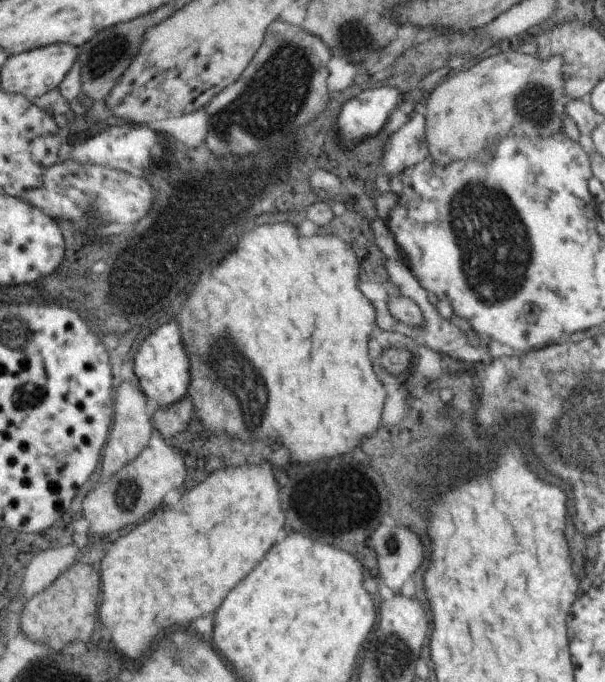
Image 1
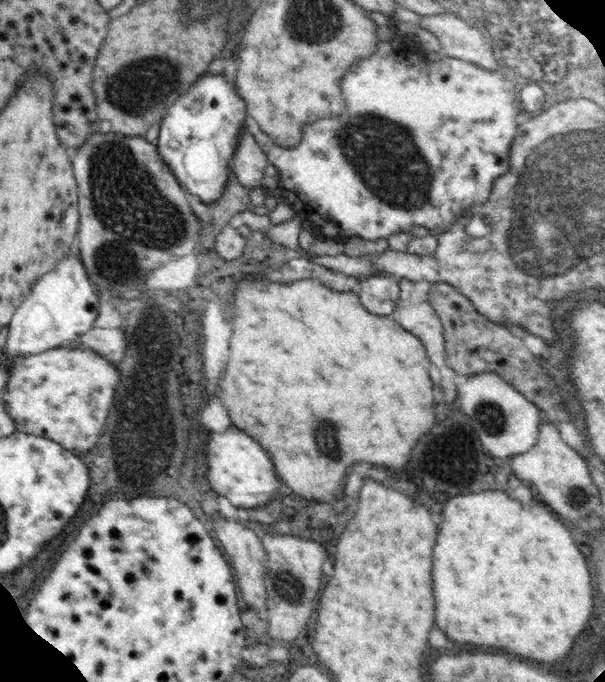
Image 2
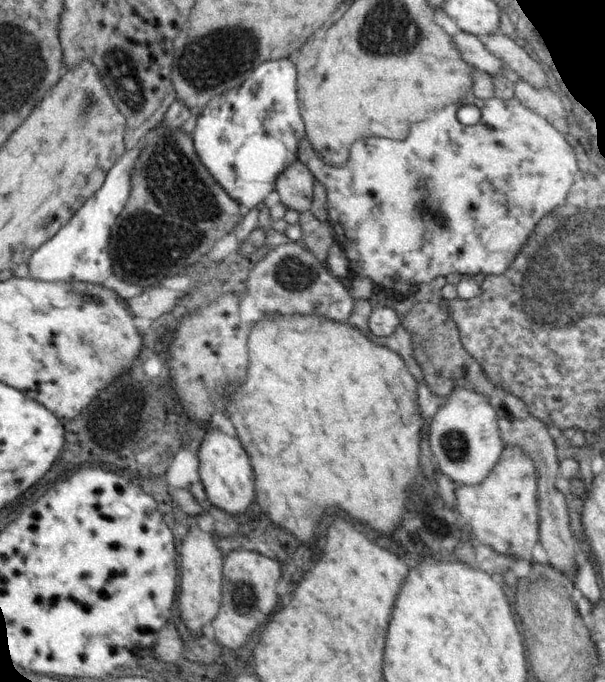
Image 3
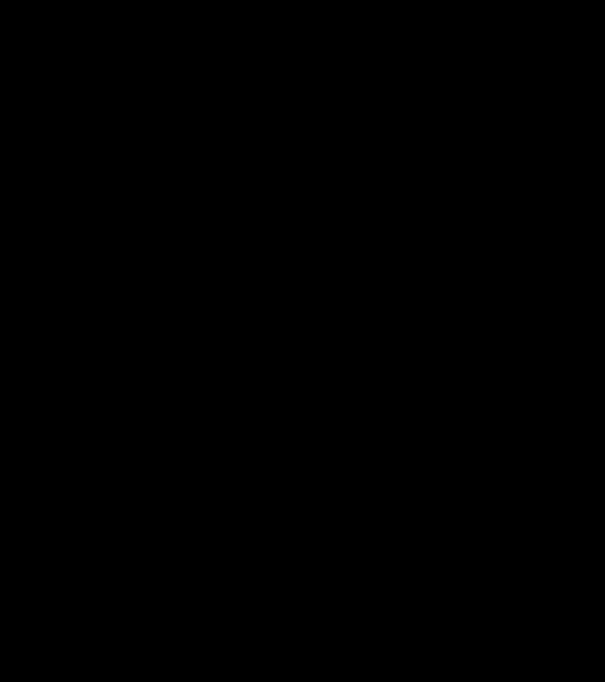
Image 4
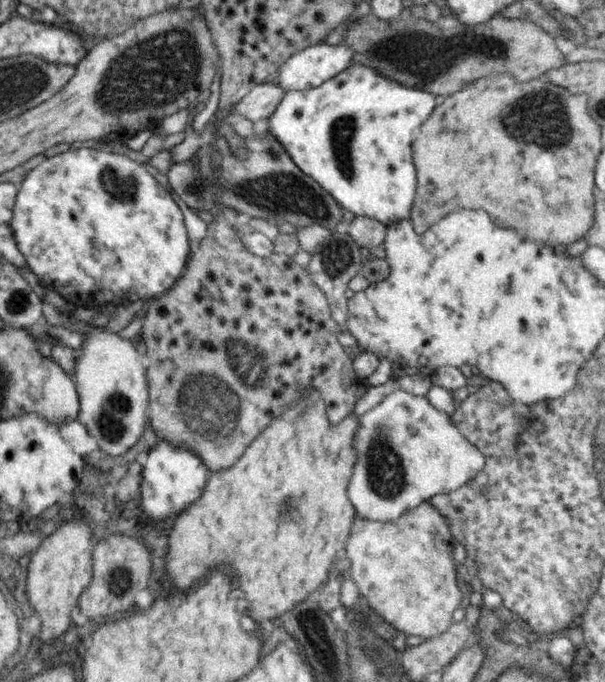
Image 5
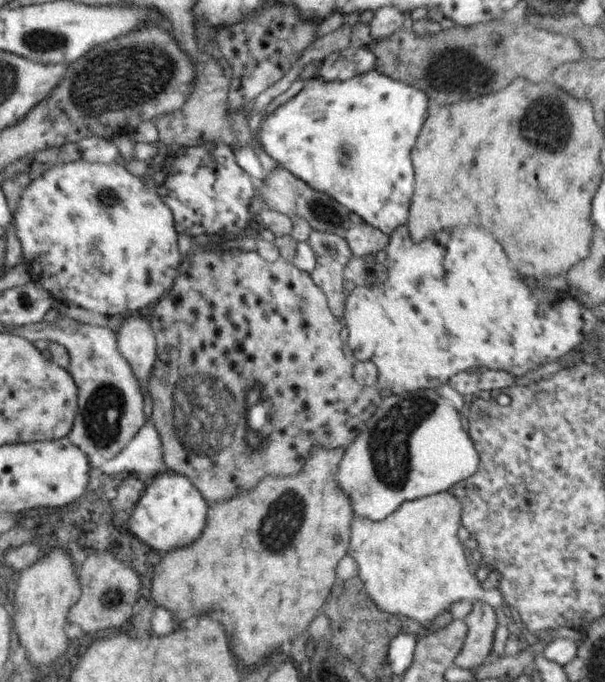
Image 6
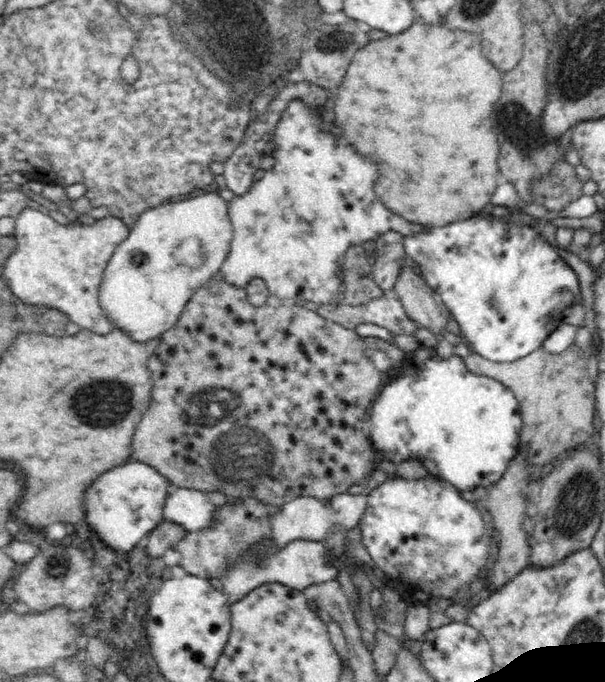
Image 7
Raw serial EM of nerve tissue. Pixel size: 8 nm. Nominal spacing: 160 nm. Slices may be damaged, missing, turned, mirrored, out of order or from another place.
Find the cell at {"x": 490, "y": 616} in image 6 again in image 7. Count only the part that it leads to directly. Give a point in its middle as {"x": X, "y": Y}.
{"x": 8, "y": 203}

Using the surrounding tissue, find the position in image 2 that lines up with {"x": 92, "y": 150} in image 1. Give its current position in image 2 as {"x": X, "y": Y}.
{"x": 18, "y": 347}

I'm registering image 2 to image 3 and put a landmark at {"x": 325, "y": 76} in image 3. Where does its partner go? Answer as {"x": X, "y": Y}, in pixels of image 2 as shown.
{"x": 268, "y": 77}

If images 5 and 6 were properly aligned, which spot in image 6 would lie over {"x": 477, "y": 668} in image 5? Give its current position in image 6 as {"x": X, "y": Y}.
{"x": 482, "y": 657}

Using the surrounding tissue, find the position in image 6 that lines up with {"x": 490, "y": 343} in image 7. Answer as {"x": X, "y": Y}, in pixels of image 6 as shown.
{"x": 276, "y": 152}

